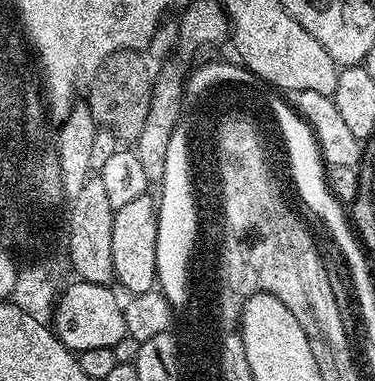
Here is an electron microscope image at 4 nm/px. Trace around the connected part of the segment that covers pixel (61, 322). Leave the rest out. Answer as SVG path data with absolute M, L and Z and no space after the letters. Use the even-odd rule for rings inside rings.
M76 279L75 284L58 297L54 305L53 331L62 344L78 354L85 350L112 348L128 336L121 300L115 297L116 289L105 284L94 284ZM115 291L115 292L114 292Z

